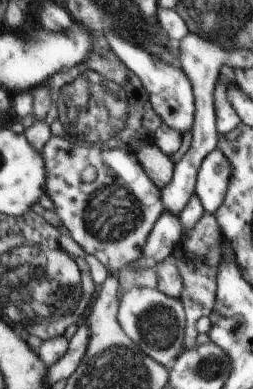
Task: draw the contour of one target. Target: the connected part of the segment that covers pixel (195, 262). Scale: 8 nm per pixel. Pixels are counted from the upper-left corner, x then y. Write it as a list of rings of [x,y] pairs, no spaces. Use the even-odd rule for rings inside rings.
[[[204,211],[198,224],[183,231],[178,246],[171,254],[176,258],[176,264],[183,280],[181,301],[185,310],[184,348],[192,350],[196,347],[196,336],[199,334],[197,322],[202,317],[209,317],[215,310],[217,294],[218,266],[222,264],[222,244],[220,244],[220,227],[215,214]]]

